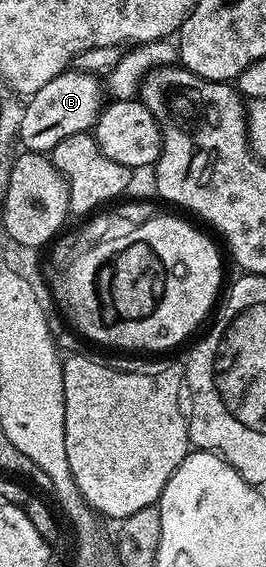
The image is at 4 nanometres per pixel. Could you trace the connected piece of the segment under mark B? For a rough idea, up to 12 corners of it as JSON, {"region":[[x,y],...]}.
{"region":[[57,74],[26,101],[18,143],[47,154],[91,132],[105,107],[98,76]]}

